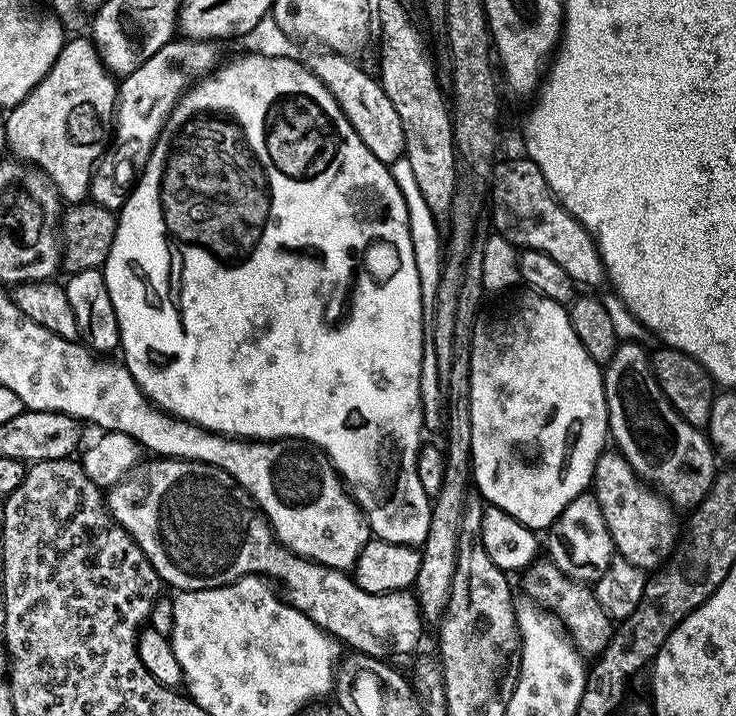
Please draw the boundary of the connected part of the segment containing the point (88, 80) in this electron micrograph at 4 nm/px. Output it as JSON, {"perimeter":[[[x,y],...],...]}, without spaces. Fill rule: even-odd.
{"perimeter":[[[69,39],[58,54],[54,66],[34,86],[34,90],[20,104],[7,109],[2,126],[8,139],[6,148],[15,159],[23,160],[40,168],[51,178],[52,184],[60,191],[61,201],[69,205],[83,204],[89,199],[92,187],[92,173],[96,171],[102,157],[109,151],[114,136],[116,106],[118,103],[118,80],[100,60],[100,51],[91,39]]]}

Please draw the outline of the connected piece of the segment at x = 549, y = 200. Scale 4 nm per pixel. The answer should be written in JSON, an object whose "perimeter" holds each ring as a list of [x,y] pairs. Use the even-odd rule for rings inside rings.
{"perimeter":[[[521,158],[512,160],[509,164],[497,163],[490,180],[490,206],[491,202],[492,220],[496,223],[495,231],[517,249],[533,248],[542,254],[550,254],[550,258],[554,258],[554,262],[558,262],[558,266],[562,266],[562,270],[566,270],[566,274],[570,274],[570,278],[577,285],[605,283],[604,263],[600,260],[600,252],[596,248],[592,233],[556,201],[556,195],[550,190],[546,178],[542,178],[542,170],[538,170],[533,160]]]}

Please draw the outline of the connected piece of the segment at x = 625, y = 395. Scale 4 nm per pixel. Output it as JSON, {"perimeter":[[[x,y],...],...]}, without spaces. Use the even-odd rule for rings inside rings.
{"perimeter":[[[617,343],[614,358],[603,369],[602,375],[608,403],[608,430],[611,443],[624,455],[628,465],[645,484],[651,484],[677,509],[695,509],[697,504],[704,501],[710,486],[716,480],[718,457],[707,435],[701,429],[690,426],[690,422],[686,422],[678,414],[678,410],[670,406],[666,394],[662,394],[662,386],[658,386],[658,378],[652,369],[649,349],[644,349],[640,344]]]}

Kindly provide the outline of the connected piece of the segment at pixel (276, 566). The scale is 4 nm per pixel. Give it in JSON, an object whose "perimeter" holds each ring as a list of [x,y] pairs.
{"perimeter":[[[152,458],[147,462],[141,463],[139,467],[128,473],[124,479],[119,480],[112,488],[107,489],[106,503],[112,517],[124,527],[130,534],[130,538],[134,538],[134,542],[142,550],[142,554],[146,554],[146,558],[150,562],[150,566],[154,566],[154,570],[160,576],[161,581],[165,585],[168,584],[175,590],[180,592],[193,592],[194,590],[206,590],[207,588],[217,588],[218,586],[226,586],[233,584],[235,580],[241,580],[243,576],[262,576],[269,581],[275,582],[282,589],[282,595],[289,604],[294,605],[302,614],[306,614],[306,618],[311,620],[323,628],[329,636],[335,636],[341,645],[347,646],[352,640],[352,631],[360,632],[360,644],[362,652],[367,656],[375,656],[377,658],[392,658],[388,656],[404,656],[407,652],[412,652],[420,644],[420,624],[422,625],[422,617],[420,614],[420,605],[411,591],[402,592],[383,592],[382,594],[370,594],[366,590],[362,590],[355,584],[353,577],[348,572],[339,572],[333,568],[327,568],[321,564],[316,564],[312,560],[304,560],[298,554],[294,554],[290,549],[285,548],[272,532],[272,528],[268,525],[268,521],[264,519],[263,512],[252,503],[252,497],[248,495],[246,489],[234,478],[230,478],[230,474],[226,474],[226,470],[222,470],[218,466],[210,466],[202,462],[194,462],[193,460],[169,460],[167,458]]]}

